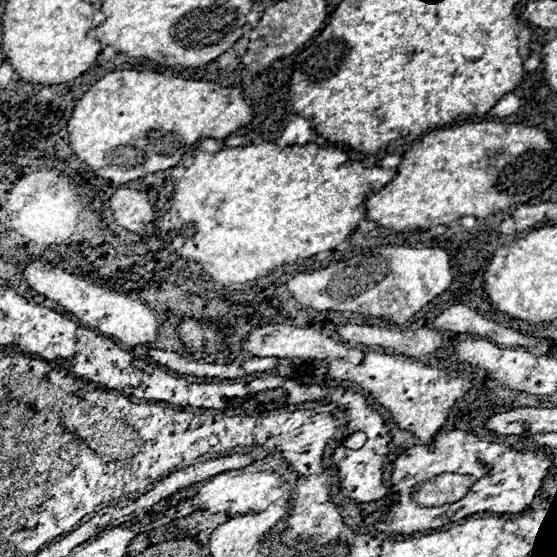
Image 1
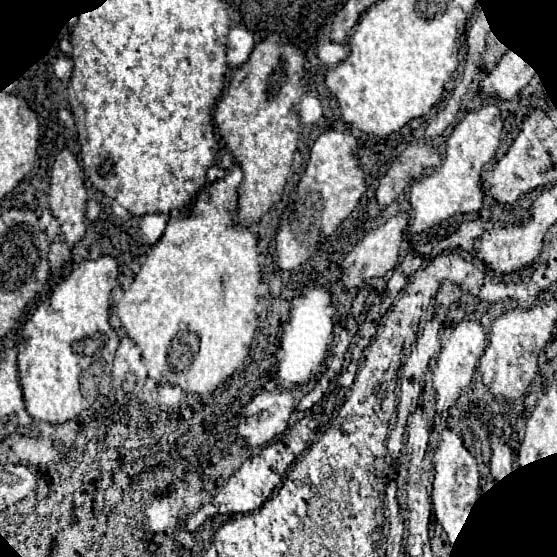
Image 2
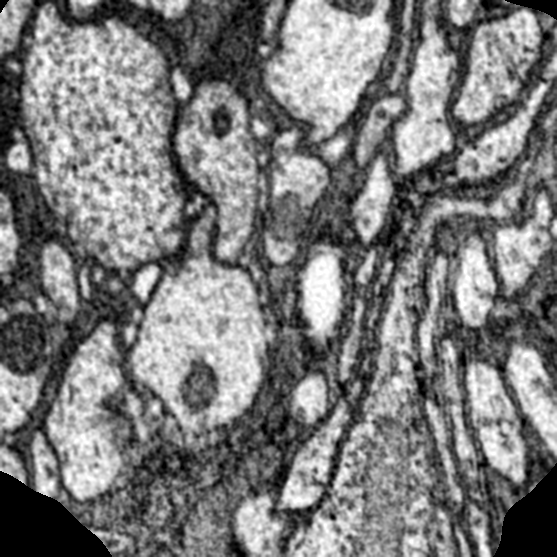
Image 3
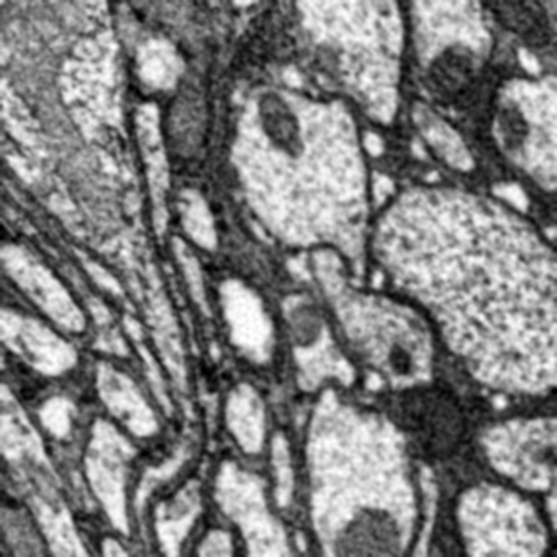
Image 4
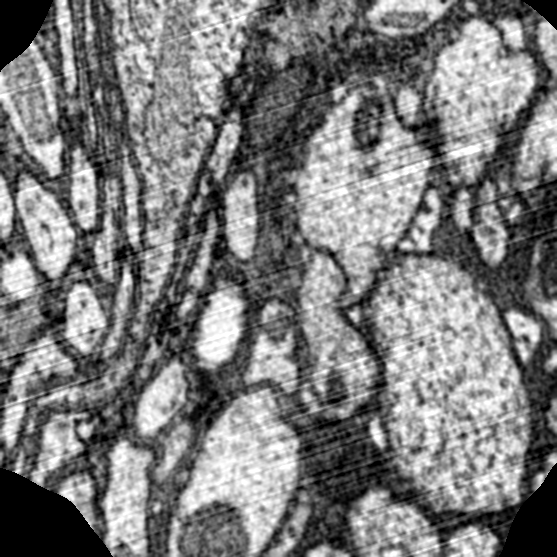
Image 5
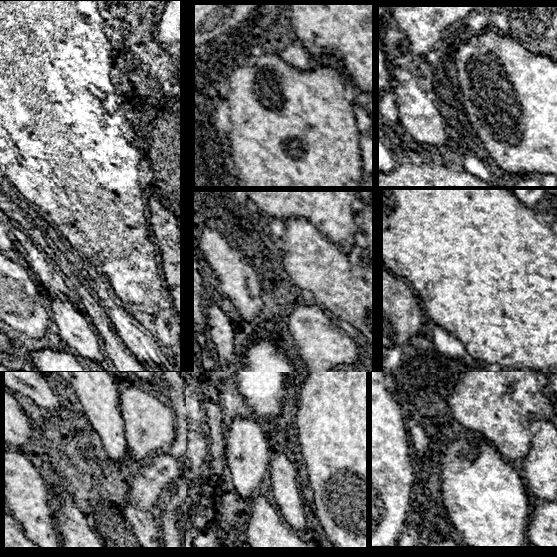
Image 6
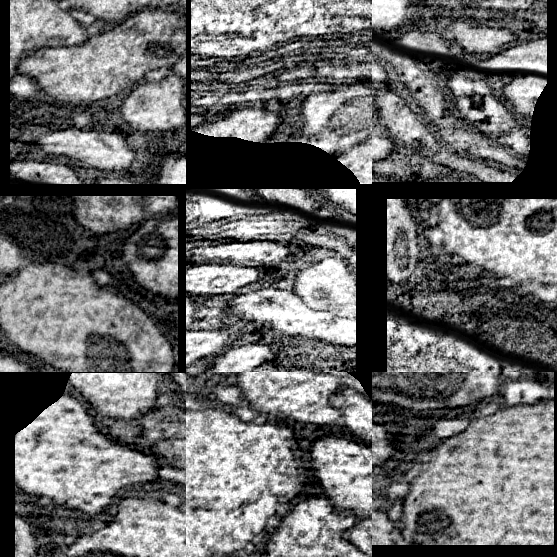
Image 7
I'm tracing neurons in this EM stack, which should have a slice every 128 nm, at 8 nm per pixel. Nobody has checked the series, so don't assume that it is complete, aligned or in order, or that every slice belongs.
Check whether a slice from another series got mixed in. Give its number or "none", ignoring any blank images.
none

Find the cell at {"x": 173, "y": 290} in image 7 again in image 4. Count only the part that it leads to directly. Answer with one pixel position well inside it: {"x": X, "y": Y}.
{"x": 500, "y": 529}

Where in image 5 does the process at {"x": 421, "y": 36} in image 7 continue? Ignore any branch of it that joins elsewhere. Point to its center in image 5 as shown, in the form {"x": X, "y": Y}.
{"x": 165, "y": 396}

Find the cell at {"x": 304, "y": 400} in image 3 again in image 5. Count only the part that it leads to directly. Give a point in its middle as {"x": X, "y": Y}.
{"x": 239, "y": 201}

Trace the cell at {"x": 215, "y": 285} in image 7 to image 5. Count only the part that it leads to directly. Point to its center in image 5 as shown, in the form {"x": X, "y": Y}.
{"x": 84, "y": 196}

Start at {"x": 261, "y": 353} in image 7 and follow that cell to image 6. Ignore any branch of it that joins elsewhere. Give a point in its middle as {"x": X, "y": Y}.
{"x": 21, "y": 377}

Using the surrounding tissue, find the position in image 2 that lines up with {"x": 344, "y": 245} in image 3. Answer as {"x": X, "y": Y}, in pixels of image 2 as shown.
{"x": 351, "y": 263}

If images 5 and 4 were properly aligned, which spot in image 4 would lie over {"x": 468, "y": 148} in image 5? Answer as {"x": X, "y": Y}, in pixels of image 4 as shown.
{"x": 365, "y": 65}

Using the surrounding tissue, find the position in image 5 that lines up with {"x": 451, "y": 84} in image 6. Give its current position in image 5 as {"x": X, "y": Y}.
{"x": 526, "y": 201}

